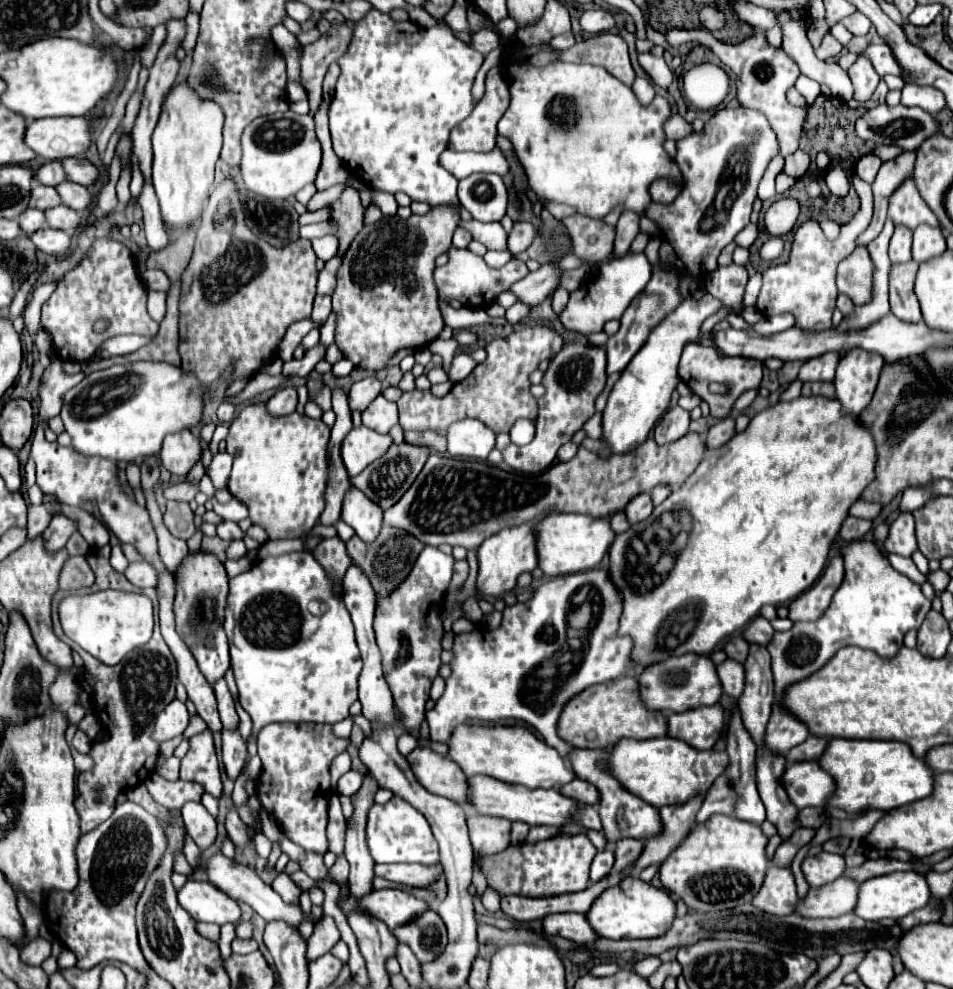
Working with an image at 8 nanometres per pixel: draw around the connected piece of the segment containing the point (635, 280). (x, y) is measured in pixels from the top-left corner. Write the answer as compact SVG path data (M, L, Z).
M644 253L626 255L622 259L614 259L610 263L602 263L598 271L592 275L592 281L576 291L570 293L570 301L566 309L560 313L560 321L566 329L572 329L576 333L594 333L602 331L604 323L610 319L620 319L630 301L642 293L642 289L648 285L652 277L652 265L648 263Z

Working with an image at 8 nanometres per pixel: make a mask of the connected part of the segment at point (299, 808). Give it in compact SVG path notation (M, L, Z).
M274 723L262 727L258 733L258 757L262 759L262 773L256 779L256 795L262 809L278 823L282 833L306 851L326 853L326 823L328 823L328 801L330 801L330 763L348 747L348 741L332 735L332 725L314 723Z

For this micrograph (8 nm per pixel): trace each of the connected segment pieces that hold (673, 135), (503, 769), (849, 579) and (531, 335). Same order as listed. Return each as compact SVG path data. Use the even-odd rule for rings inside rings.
M672 115L666 123L666 135L672 141L680 141L680 137L686 137L690 131L694 131L692 125L686 119L682 119L680 115Z
M458 725L448 741L450 759L458 763L466 777L488 775L504 783L524 785L528 789L560 789L562 785L576 779L576 773L564 763L554 747L546 745L526 727L480 727L480 725Z
M872 541L850 543L842 549L842 553L846 557L846 573L842 585L834 593L828 611L818 621L794 623L790 631L774 633L774 639L768 645L768 651L772 655L776 697L772 705L772 717L766 729L766 745L774 753L786 755L792 747L800 745L810 735L808 725L796 719L782 705L782 697L790 685L800 683L820 671L834 657L834 653L838 653L838 649L848 645L872 649L880 657L894 657L904 643L904 635L910 629L918 629L926 613L930 611L930 599L924 597L920 585L906 575L894 571L886 561L886 555L882 555L882 551Z
M532 325L522 331L514 331L508 337L494 339L486 345L488 359L478 365L466 379L454 383L452 391L438 399L430 391L410 391L398 399L400 427L402 429L446 429L450 423L474 417L488 425L494 433L508 433L518 417L536 419L536 399L530 395L528 375L538 367L540 361L556 355L564 345L562 335L548 325Z

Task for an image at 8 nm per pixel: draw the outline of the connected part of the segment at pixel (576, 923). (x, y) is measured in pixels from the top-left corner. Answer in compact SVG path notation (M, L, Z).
M558 913L544 917L544 933L560 935L580 945L594 945L602 939L582 913Z

